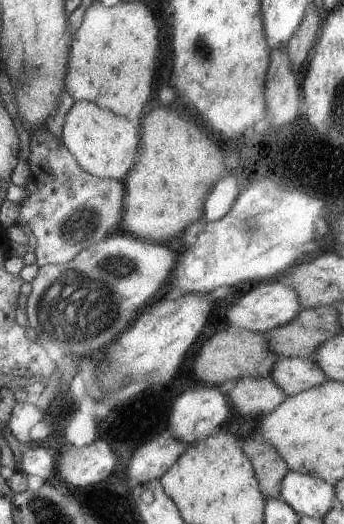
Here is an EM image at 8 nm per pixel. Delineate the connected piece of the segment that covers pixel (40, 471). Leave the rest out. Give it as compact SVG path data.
M32 444L29 451L22 453L21 461L17 465L17 469L25 473L25 475L35 475L41 477L44 481L49 481L56 477L57 467L55 467L55 453L51 450L39 445Z

